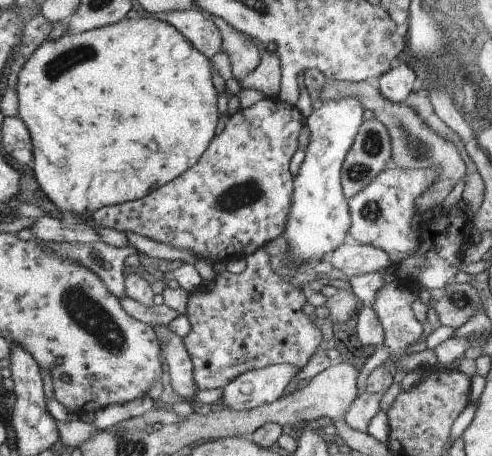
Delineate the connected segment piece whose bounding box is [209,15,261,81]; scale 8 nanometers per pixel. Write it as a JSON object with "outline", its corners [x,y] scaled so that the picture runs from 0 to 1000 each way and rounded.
{"outline":[[[425,33],[429,48],[441,57],[449,79],[449,114],[461,118],[470,149],[470,162],[482,178],[498,171],[506,158],[522,149],[528,127],[528,110],[514,101],[514,90],[502,83],[500,75],[486,75],[461,48]]]}

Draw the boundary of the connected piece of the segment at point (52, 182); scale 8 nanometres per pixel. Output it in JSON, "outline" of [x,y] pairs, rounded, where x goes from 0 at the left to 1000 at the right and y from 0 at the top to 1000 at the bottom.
{"outline":[[[250,39],[242,48],[185,66],[138,72],[110,88],[87,90],[49,134],[37,154],[33,171],[35,254],[59,287],[65,316],[63,373],[79,412],[89,421],[116,463],[130,474],[159,474],[193,465],[201,456],[217,456],[232,447],[250,447],[291,434],[307,417],[348,399],[380,368],[392,364],[400,349],[425,320],[437,272],[443,261],[441,211],[429,182],[429,145],[419,123],[413,123],[368,72],[335,44],[295,39]]]}

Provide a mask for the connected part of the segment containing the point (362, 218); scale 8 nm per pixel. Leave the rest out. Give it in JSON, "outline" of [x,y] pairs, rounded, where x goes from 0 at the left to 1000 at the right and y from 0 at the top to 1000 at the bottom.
{"outline":[[[789,360],[738,417],[705,439],[711,526],[778,548],[797,579],[827,570],[848,544],[850,502],[835,496],[835,478],[846,469],[843,439],[880,408],[888,386],[888,364],[839,373]]]}

